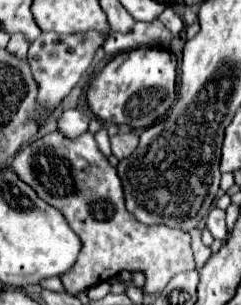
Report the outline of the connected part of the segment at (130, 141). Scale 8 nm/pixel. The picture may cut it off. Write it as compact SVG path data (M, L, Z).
M135 131L117 133L115 137L111 137L111 151L119 161L123 161L137 149L137 143L139 143L139 135Z

